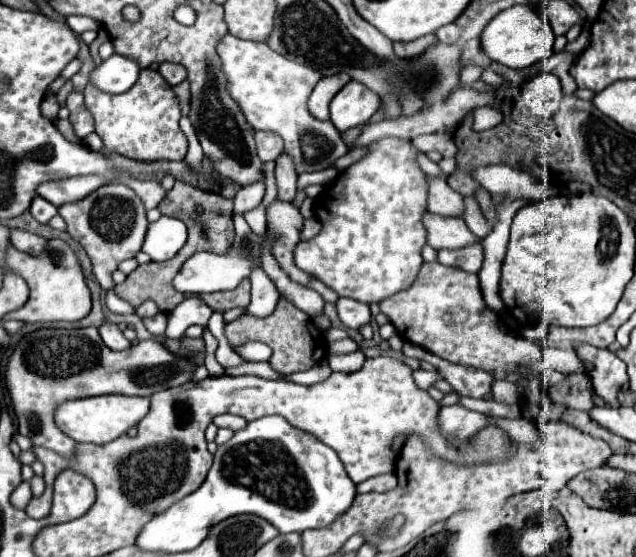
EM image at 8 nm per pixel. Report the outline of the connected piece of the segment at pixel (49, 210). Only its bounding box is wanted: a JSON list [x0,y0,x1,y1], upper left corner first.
[30,195,58,223]

